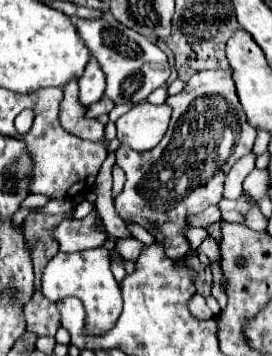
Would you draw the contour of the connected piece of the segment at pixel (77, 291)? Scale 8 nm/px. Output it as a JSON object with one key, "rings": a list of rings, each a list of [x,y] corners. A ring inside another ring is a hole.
{"rings":[[[97,247],[79,253],[57,253],[55,261],[45,267],[43,275],[43,295],[51,301],[59,301],[63,297],[77,297],[83,301],[87,311],[87,331],[89,333],[103,333],[113,327],[113,323],[121,315],[121,289],[113,279],[109,269],[107,249]]]}

